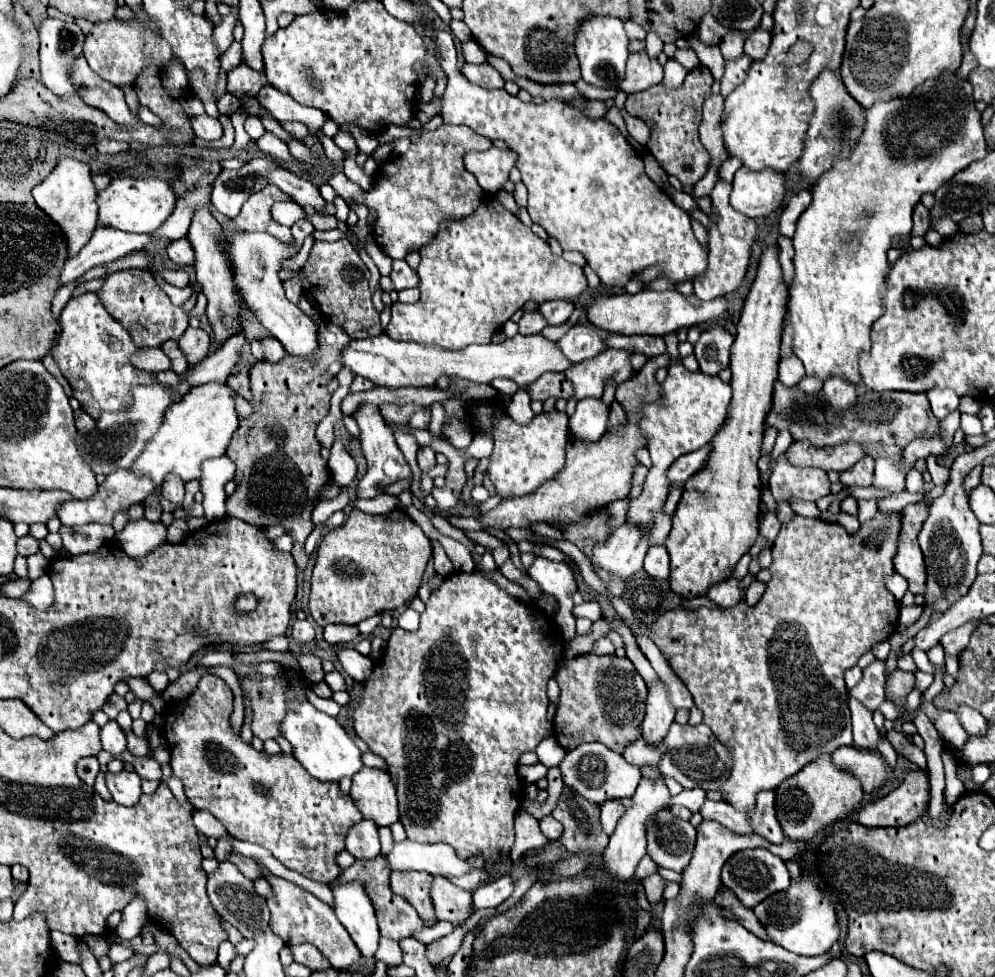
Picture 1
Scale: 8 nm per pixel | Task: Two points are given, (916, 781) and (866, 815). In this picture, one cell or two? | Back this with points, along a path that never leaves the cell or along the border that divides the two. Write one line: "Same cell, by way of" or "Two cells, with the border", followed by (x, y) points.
Same cell, by way of (903, 789)

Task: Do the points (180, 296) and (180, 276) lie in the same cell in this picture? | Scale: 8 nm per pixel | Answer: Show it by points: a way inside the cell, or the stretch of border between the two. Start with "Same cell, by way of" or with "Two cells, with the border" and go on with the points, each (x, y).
Two cells, with the border (159, 273), (161, 275), (161, 278), (167, 284), (171, 284), (171, 286), (175, 286), (177, 288), (185, 288), (190, 285)

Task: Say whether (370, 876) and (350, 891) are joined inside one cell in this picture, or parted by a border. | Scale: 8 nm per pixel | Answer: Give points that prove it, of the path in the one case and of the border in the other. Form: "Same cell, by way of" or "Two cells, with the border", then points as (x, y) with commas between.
Two cells, with the border (338, 883), (352, 881), (363, 882), (367, 894), (371, 897), (372, 905), (375, 907), (380, 936)

